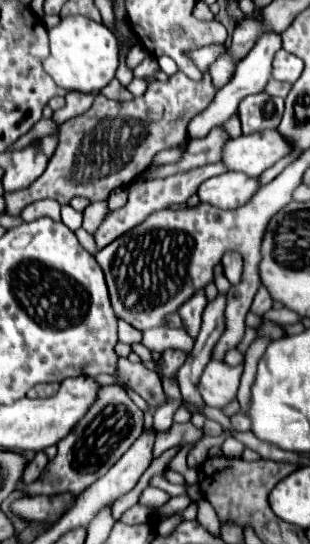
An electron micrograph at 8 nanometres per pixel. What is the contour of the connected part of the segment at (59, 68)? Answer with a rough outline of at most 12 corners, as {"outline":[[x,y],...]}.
{"outline":[[66,17],[48,31],[44,69],[58,87],[98,93],[118,41],[102,23]]}

